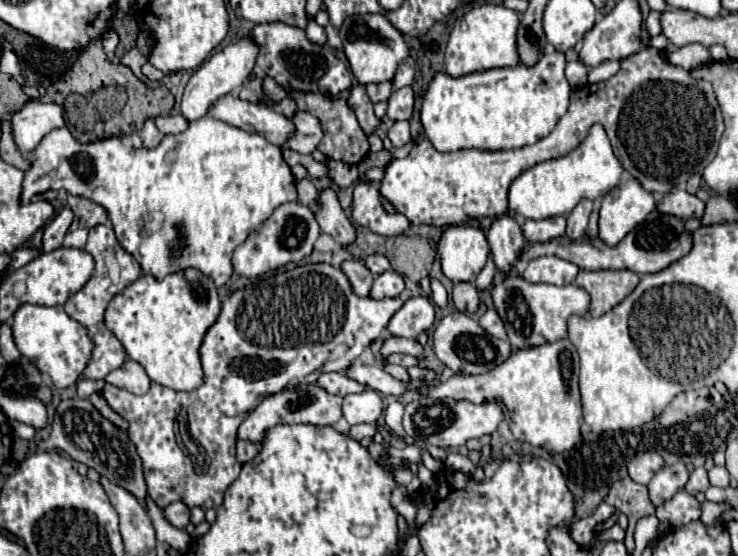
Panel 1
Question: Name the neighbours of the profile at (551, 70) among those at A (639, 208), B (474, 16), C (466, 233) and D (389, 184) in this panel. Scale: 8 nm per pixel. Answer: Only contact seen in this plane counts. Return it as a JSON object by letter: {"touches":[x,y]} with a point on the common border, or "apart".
{"A":"apart","B":{"touches":[478,71]},"C":"apart","D":{"touches":[505,148]}}

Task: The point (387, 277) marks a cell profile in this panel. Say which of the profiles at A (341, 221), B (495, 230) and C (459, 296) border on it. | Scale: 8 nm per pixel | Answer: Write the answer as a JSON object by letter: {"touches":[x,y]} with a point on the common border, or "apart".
{"A":"apart","B":"apart","C":"apart"}

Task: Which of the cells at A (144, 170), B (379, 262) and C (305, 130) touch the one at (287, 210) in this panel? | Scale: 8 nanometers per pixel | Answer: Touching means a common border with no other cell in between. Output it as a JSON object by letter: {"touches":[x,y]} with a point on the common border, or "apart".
{"A":{"touches":[254,229]},"B":"apart","C":"apart"}

